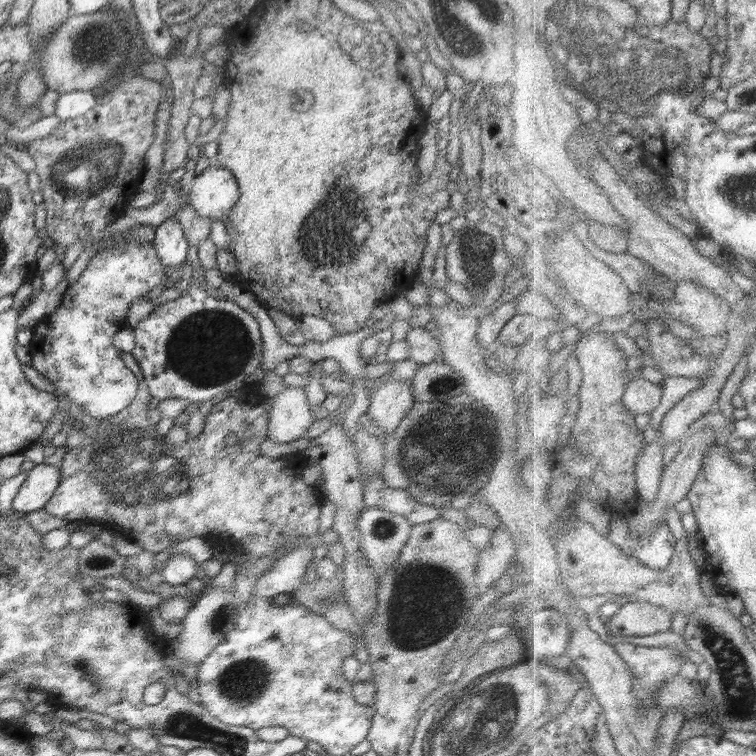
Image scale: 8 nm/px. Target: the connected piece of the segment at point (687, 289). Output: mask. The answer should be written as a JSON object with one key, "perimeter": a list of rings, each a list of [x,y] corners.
{"perimeter":[[[682,280],[677,282],[677,298],[668,303],[649,301],[649,307],[657,312],[671,314],[674,319],[681,323],[695,327],[700,337],[705,336],[722,336],[727,334],[728,322],[733,317],[733,306],[731,302],[718,296],[716,292],[708,290],[706,286],[694,282],[694,280]]]}

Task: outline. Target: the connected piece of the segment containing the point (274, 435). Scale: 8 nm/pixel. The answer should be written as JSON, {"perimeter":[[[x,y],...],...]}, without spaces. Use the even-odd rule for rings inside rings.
{"perimeter":[[[302,386],[287,387],[270,397],[267,438],[278,444],[306,438],[308,429],[316,422],[306,389]]]}

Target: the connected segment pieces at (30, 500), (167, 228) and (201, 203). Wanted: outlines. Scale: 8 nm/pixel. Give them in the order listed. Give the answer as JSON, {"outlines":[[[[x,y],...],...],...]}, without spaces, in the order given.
{"outlines":[[[[40,463],[27,472],[13,500],[16,514],[28,514],[43,509],[61,481],[60,467]]],[[[174,217],[168,218],[154,227],[155,238],[153,248],[157,258],[167,268],[180,268],[183,266],[190,248],[184,235],[182,224]]],[[[213,162],[195,176],[189,185],[189,201],[196,213],[211,221],[222,219],[240,199],[237,181],[230,170]]]]}

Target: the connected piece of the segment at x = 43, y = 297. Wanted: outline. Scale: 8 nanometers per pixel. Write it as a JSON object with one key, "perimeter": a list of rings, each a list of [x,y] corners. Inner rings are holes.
{"perimeter":[[[67,275],[60,280],[60,284],[50,292],[39,291],[35,297],[26,303],[21,309],[20,318],[18,318],[18,328],[25,328],[26,324],[39,321],[44,316],[50,315],[61,304],[61,298],[66,288],[68,288]]]}

